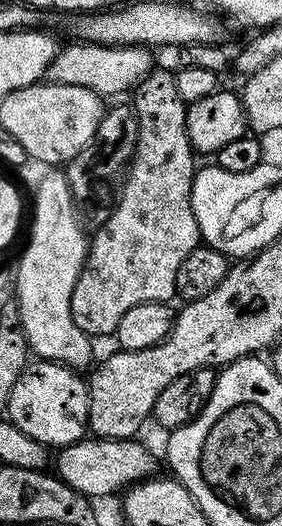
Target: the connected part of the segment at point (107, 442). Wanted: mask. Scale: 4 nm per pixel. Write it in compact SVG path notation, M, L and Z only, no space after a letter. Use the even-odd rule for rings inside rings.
M85 436L79 442L63 447L60 454L55 455L55 473L70 488L79 494L85 494L90 500L104 498L115 490L123 491L137 482L145 481L153 473L156 466L154 459L142 443L132 438L98 438ZM152 470L152 471L151 471ZM124 486L124 487L123 487Z

